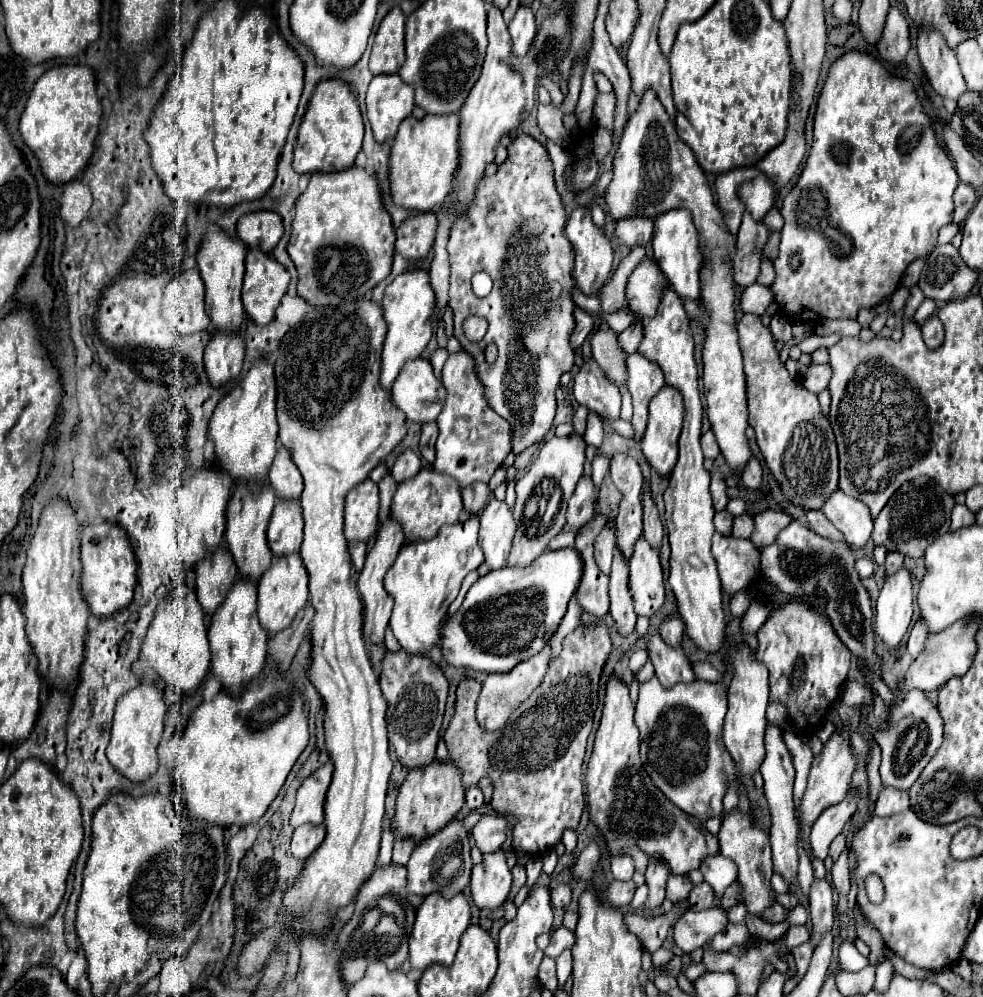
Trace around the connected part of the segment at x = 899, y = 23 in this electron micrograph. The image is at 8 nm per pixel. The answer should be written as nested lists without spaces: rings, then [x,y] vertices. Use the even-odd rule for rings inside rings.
[[[891,8],[887,14],[887,22],[883,28],[883,34],[877,42],[879,56],[887,62],[901,64],[907,56],[907,50],[911,48],[909,40],[909,24],[899,8]]]

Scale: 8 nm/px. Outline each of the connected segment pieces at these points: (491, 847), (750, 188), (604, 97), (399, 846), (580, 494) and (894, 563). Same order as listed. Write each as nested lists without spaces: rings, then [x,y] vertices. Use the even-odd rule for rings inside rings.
[[[485,814],[471,830],[475,844],[481,852],[495,852],[507,838],[507,820],[503,816]]]
[[[765,174],[743,184],[739,188],[739,196],[755,220],[761,220],[775,206],[775,188]]]
[[[615,92],[597,94],[595,102],[595,124],[603,128],[613,128],[613,108],[615,108]]]
[[[403,838],[403,840],[397,840],[395,842],[395,848],[393,848],[393,864],[399,864],[399,866],[405,866],[411,852],[415,848],[415,840],[413,838]]]
[[[581,476],[575,488],[575,494],[567,504],[565,530],[577,532],[581,526],[585,526],[593,518],[597,510],[597,496],[599,496],[599,488],[593,484],[593,480],[589,476]]]
[[[889,552],[885,556],[885,572],[887,574],[897,572],[901,566],[903,566],[903,554],[901,552]]]

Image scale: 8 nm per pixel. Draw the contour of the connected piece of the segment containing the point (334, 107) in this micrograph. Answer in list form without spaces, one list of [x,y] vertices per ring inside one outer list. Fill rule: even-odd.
[[[339,78],[321,80],[309,100],[307,112],[303,116],[297,148],[293,158],[293,168],[299,174],[313,172],[339,172],[353,166],[357,152],[363,142],[363,120],[357,106],[355,92],[351,86]]]

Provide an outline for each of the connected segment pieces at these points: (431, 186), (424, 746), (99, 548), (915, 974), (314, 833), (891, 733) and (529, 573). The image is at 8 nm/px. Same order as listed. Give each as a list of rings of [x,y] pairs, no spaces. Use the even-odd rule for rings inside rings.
[[[457,112],[451,114],[425,114],[423,118],[409,116],[401,122],[399,132],[395,136],[393,148],[391,148],[391,192],[393,200],[401,204],[403,208],[417,210],[417,212],[431,212],[437,206],[445,202],[449,192],[453,190],[455,172],[461,162],[461,150],[459,150],[459,116]]]
[[[405,650],[389,652],[381,662],[379,686],[387,700],[387,732],[399,762],[405,768],[425,766],[435,760],[435,746],[443,722],[449,684],[441,670],[425,656],[407,654]]]
[[[111,522],[85,526],[81,532],[81,564],[83,564],[81,592],[85,596],[91,614],[107,618],[123,610],[131,602],[137,584],[137,562],[131,544],[127,540],[127,534],[121,526]]]
[[[888,948],[884,950],[884,957],[891,960],[895,967],[896,974],[902,975],[908,979],[924,980],[925,978],[929,978],[929,980],[934,980],[933,971],[916,968],[906,963],[901,957]]]
[[[303,824],[295,828],[291,838],[291,854],[299,860],[307,860],[323,842],[325,838],[325,824]]]
[[[909,690],[895,700],[889,722],[875,732],[875,742],[883,752],[881,782],[897,790],[909,790],[943,740],[943,722],[937,708],[919,690]]]
[[[575,548],[563,550],[545,550],[525,568],[499,568],[491,570],[487,576],[481,576],[467,592],[461,608],[455,616],[447,618],[441,628],[441,652],[449,666],[467,668],[475,672],[509,672],[519,662],[535,656],[555,634],[561,618],[567,612],[567,604],[575,594],[583,574],[583,560]]]

